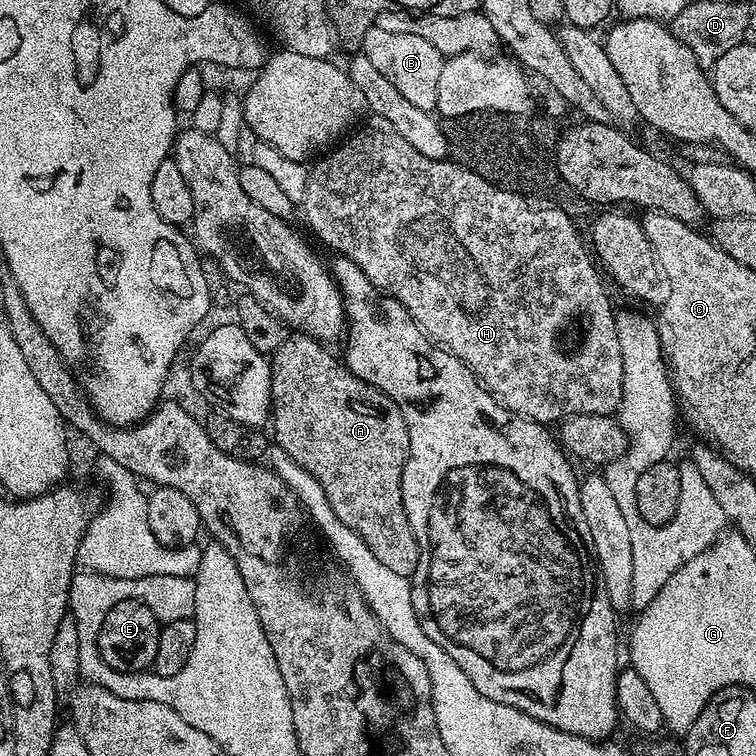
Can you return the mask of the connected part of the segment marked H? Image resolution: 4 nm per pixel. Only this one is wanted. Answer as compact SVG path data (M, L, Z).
M369 115L343 143L321 155L308 168L302 207L304 220L312 227L313 234L326 247L333 248L333 253L350 258L350 262L354 262L358 270L362 270L362 274L366 274L366 278L370 278L373 286L380 289L383 295L392 296L402 302L416 325L434 343L454 353L503 408L509 408L516 416L545 426L555 425L568 416L578 414L611 416L619 409L622 398L622 350L618 350L614 307L608 301L608 292L600 281L601 269L585 237L584 240L580 237L575 222L563 212L562 207L529 204L516 196L492 191L488 184L481 183L476 176L471 176L460 168L449 167L441 160L431 160L424 154L418 154L418 150L414 150L414 146L410 146L410 142L406 142L406 138L402 138L402 134L398 134L398 130L394 130L394 126L386 122L386 118L373 115Z

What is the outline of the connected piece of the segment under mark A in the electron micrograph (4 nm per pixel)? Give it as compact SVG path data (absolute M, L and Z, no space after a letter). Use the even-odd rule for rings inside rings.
M293 331L291 334L285 335L282 346L278 346L278 350L270 353L270 363L272 365L270 429L272 428L273 433L271 432L271 435L274 437L275 447L277 444L293 460L293 465L296 468L306 470L306 474L314 474L314 478L318 478L318 482L326 494L326 502L330 502L330 510L334 510L334 514L338 514L338 518L342 518L342 522L346 522L346 526L350 526L350 530L354 530L359 534L362 542L366 542L366 546L370 546L374 558L378 558L378 562L382 562L382 566L388 567L389 570L396 568L397 574L411 578L418 566L420 551L418 550L418 542L412 544L414 530L406 518L406 510L402 502L402 474L404 473L404 461L408 459L408 447L410 446L410 434L406 430L406 418L402 418L402 410L385 392L379 392L373 384L368 384L362 378L358 378L354 372L350 371L349 368L345 368L337 357L335 360L324 348L327 347L321 341L309 336L308 333Z

